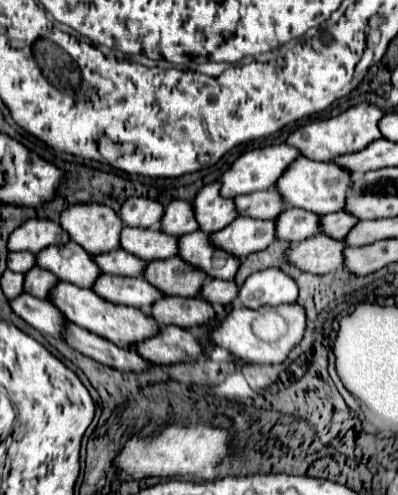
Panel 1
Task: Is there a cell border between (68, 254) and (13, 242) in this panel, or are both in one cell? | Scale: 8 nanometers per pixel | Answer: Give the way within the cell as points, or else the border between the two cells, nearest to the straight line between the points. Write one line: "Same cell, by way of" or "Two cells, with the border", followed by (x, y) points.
Two cells, with the border (36, 254), (42, 251), (42, 249), (47, 249), (48, 247), (61, 247), (62, 245), (68, 244), (71, 240)

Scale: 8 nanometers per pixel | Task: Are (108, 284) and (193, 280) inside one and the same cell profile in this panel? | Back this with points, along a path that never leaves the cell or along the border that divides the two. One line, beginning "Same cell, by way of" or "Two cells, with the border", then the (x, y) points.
Two cells, with the border (143, 276), (144, 279), (147, 279), (155, 288), (160, 289), (160, 291), (163, 291), (167, 296)

